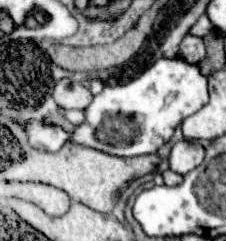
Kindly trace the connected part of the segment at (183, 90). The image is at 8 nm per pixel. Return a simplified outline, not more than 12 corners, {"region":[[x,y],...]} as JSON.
{"region":[[160,58],[104,86],[72,134],[28,122],[36,150],[72,140],[154,154],[208,102],[196,64]]}

